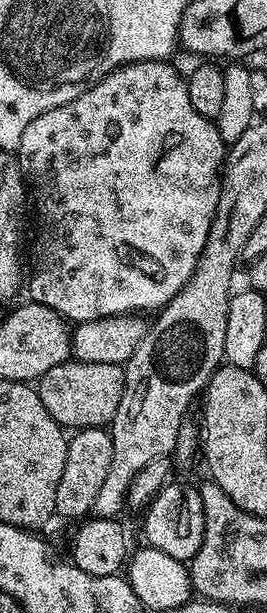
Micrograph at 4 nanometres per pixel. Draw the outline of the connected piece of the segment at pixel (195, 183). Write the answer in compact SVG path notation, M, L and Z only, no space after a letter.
M165 60L136 61L132 65L123 65L105 75L97 84L87 86L87 90L77 95L77 99L61 107L53 107L53 111L45 111L45 115L37 115L37 119L25 127L25 135L21 135L17 150L19 170L23 172L30 200L33 205L35 201L35 213L39 216L39 238L35 241L35 270L31 273L29 297L57 311L68 322L139 315L143 313L142 309L158 311L183 290L199 265L199 256L205 247L205 239L209 239L209 229L221 195L221 174L228 146L219 133L218 124L210 117L197 115L189 99L186 76L182 72L179 74L171 64L170 60Z

